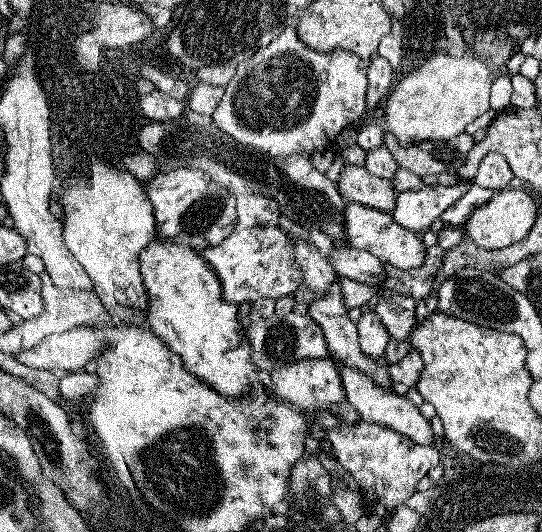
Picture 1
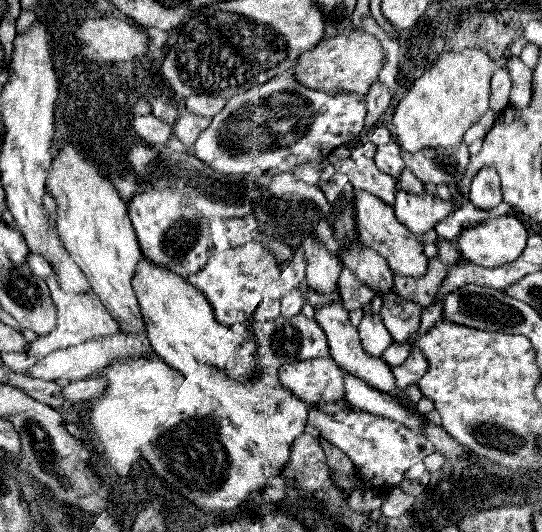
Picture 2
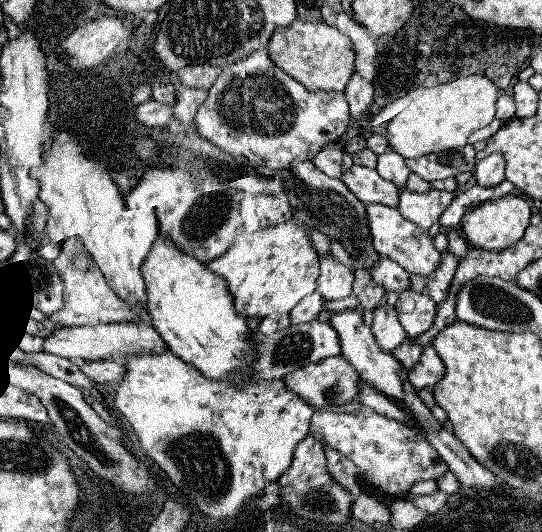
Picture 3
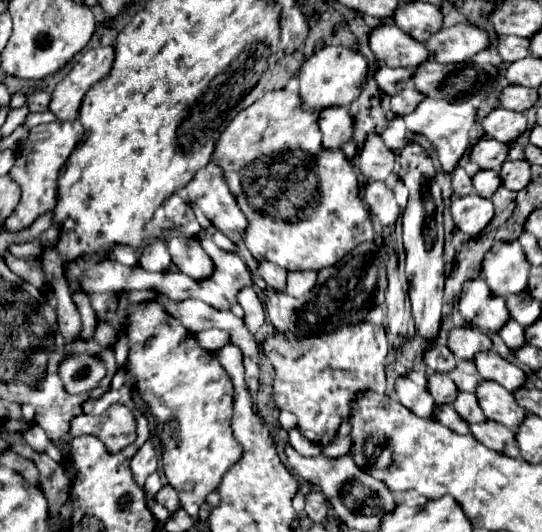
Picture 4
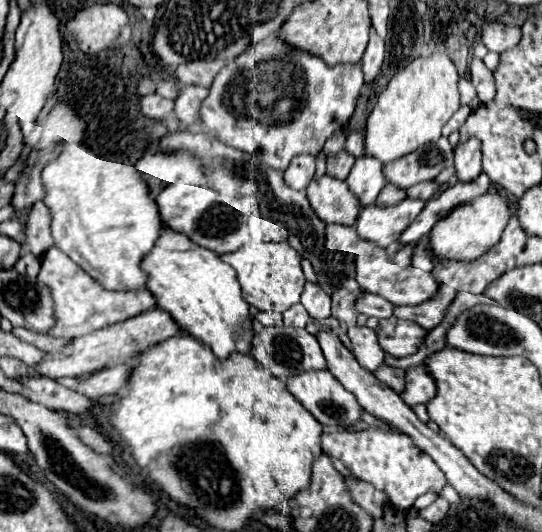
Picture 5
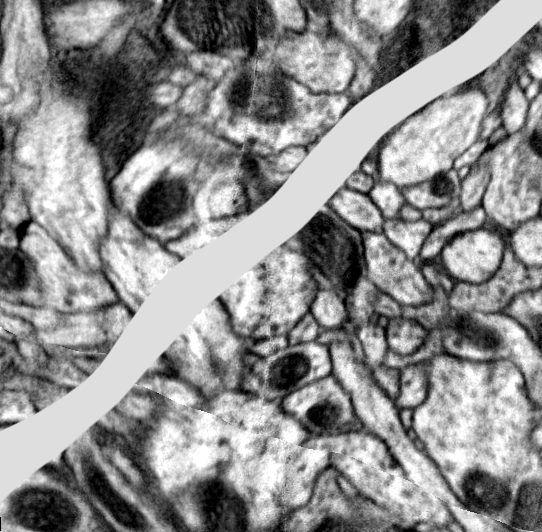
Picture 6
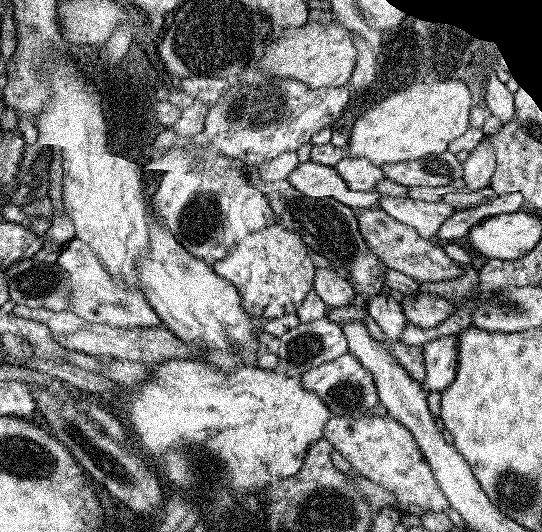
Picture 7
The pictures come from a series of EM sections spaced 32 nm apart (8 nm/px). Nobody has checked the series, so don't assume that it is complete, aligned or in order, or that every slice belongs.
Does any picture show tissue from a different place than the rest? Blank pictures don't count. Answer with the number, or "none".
4

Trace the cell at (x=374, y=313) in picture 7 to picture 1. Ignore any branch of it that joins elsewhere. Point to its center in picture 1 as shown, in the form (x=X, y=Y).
(x=375, y=338)

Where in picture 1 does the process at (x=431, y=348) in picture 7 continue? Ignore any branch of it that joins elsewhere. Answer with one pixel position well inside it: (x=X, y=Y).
(x=406, y=375)

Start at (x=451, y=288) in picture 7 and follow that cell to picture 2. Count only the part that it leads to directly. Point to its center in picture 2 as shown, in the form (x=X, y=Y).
(x=422, y=290)

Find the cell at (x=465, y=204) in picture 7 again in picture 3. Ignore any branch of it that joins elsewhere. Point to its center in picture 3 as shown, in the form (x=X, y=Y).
(x=450, y=184)

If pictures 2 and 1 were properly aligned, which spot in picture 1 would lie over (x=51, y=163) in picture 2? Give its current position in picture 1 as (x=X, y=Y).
(x=54, y=178)

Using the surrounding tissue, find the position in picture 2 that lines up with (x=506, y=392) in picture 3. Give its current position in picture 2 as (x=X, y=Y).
(x=491, y=381)

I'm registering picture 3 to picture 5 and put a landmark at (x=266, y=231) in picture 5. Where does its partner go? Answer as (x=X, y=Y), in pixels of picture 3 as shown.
(x=264, y=213)

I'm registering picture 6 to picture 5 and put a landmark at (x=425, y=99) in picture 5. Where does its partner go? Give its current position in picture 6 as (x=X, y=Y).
(x=442, y=134)

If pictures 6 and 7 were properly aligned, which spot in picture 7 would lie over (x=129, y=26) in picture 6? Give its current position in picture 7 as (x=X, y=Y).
(x=131, y=36)

